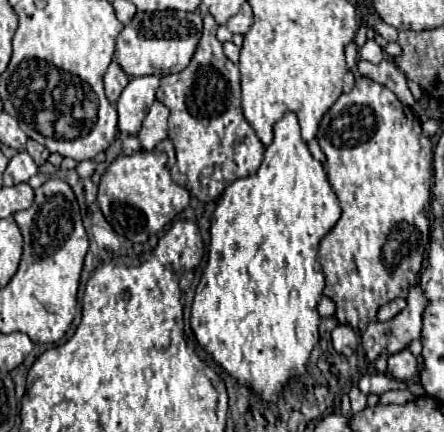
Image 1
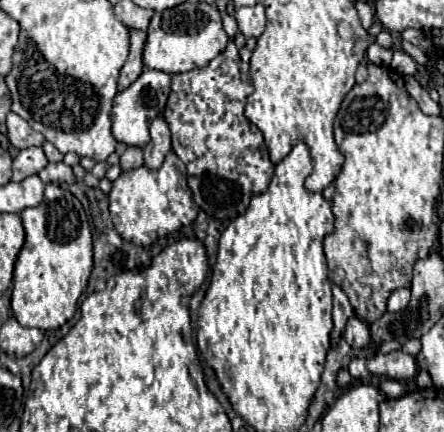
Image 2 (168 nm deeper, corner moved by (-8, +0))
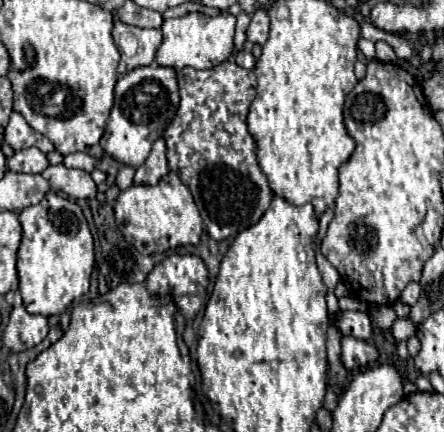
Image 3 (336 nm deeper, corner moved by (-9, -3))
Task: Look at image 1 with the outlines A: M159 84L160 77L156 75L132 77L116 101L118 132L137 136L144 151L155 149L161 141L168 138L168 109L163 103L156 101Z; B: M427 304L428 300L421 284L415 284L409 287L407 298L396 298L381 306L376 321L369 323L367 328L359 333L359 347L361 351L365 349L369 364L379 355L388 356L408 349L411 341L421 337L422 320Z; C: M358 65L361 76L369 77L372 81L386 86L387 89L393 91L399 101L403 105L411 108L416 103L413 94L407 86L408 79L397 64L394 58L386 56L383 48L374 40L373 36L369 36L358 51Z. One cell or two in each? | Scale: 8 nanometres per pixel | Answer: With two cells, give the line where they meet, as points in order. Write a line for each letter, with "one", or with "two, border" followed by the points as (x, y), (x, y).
A: two, border (155, 99), (142, 118), (137, 135)
B: two, border (406, 298), (400, 311), (387, 320), (377, 320)
C: two, border (386, 57), (376, 63), (359, 59)

